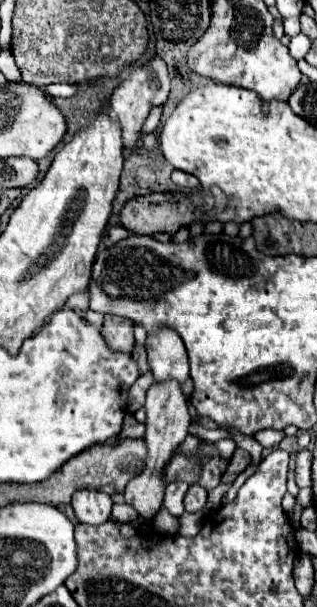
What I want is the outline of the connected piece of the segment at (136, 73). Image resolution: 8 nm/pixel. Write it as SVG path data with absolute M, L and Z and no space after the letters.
M154 55L148 63L140 65L140 67L134 67L130 77L124 79L112 93L110 97L110 109L112 113L116 113L118 121L120 121L120 127L122 127L122 139L124 139L124 147L132 149L138 141L138 133L140 133L140 127L142 123L146 121L148 113L152 111L152 107L160 107L166 103L168 99L168 93L170 93L170 77L168 77L168 69L166 69L166 63L160 55Z

